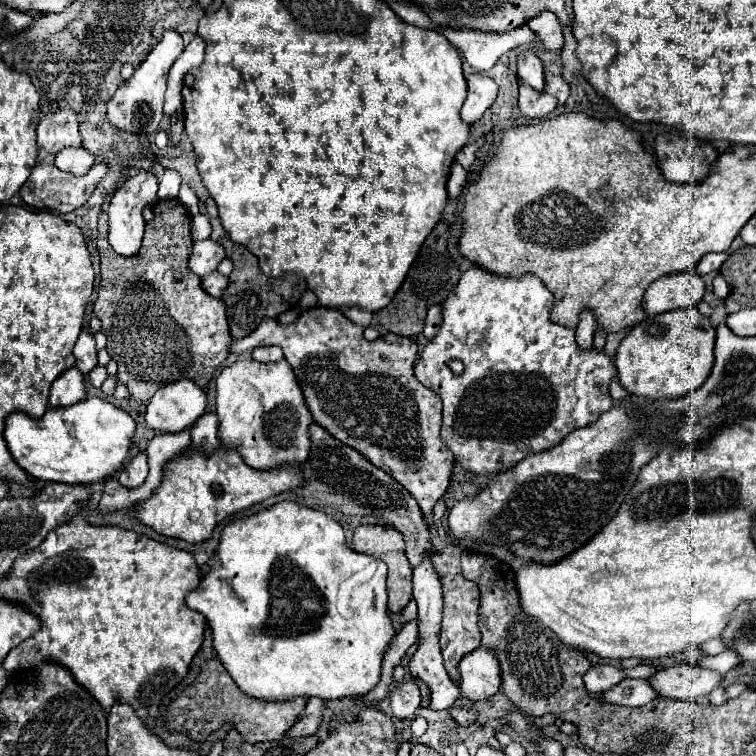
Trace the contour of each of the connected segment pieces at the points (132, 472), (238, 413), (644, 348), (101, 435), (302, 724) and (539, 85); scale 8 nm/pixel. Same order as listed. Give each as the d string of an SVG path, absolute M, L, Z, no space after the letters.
M138 454L120 474L118 474L118 482L126 488L136 488L142 486L144 480L148 476L148 464L146 464L146 454Z
M248 358L226 366L216 380L216 416L220 442L226 448L234 446L254 470L300 466L308 458L308 424L312 416L286 360L260 364Z
M678 308L656 316L646 316L636 324L620 342L614 358L620 384L634 396L680 398L708 378L714 364L714 338L716 330L710 318L702 316L696 308Z
M86 398L70 408L48 408L40 420L16 412L6 420L4 438L18 466L36 480L86 486L104 482L124 468L134 432L136 422L128 412L102 398Z
M312 698L308 700L298 724L292 726L292 730L288 732L292 738L300 738L300 736L310 736L316 734L320 724L322 724L322 712L326 710L326 702L320 698Z
M524 50L518 54L518 78L538 94L544 92L544 66L532 50Z

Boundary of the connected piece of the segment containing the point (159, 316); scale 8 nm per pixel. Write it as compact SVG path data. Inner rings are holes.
M160 200L154 206L154 218L146 224L146 236L142 248L134 256L120 256L108 244L108 214L102 212L98 220L98 252L100 252L100 288L94 302L94 314L102 322L102 332L108 338L106 350L118 364L118 380L126 384L134 400L146 402L162 386L178 382L182 378L198 380L204 388L212 374L224 364L230 354L230 330L226 322L226 306L222 300L208 296L200 284L200 278L188 270L188 258L192 254L190 214L178 200ZM180 270L184 276L178 280L174 272Z

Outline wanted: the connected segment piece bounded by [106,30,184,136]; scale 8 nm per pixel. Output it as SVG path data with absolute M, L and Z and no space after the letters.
M164 32L162 40L152 48L152 52L146 56L146 60L134 70L132 78L124 82L116 94L108 100L106 112L108 120L130 134L148 136L158 130L158 124L162 120L162 106L164 106L164 92L166 92L166 76L172 64L178 60L178 56L184 52L184 42L178 32Z

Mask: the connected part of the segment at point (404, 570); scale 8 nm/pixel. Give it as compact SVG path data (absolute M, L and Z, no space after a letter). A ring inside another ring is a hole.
M366 524L354 530L354 550L380 558L388 566L388 610L400 612L412 598L412 566L406 558L404 536L394 526Z

